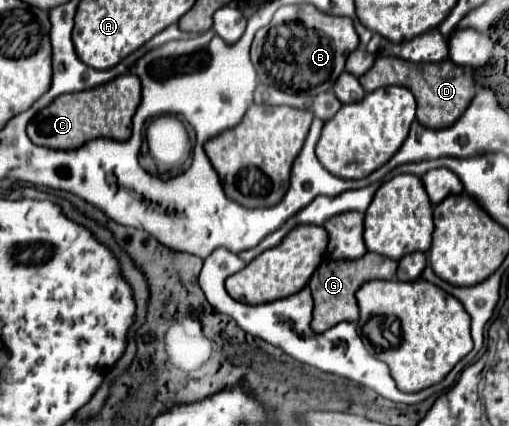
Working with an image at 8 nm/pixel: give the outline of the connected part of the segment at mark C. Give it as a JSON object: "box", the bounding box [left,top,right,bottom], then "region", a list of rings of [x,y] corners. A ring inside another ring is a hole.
{"box":[28,74,140,150],"region":[[[122,74],[98,88],[58,96],[50,106],[40,110],[30,120],[28,136],[34,144],[46,146],[46,148],[56,148],[56,150],[74,150],[94,138],[128,140],[132,134],[132,116],[134,116],[138,104],[140,104],[138,76]]]}

